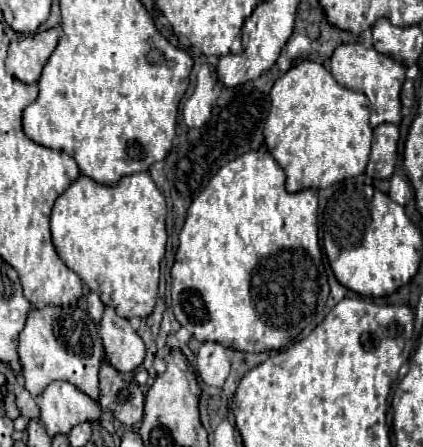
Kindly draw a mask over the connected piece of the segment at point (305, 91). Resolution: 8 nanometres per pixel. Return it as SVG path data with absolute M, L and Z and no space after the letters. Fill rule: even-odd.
M303 60L275 82L263 136L269 152L285 170L289 192L333 186L361 174L367 166L373 140L369 100L361 92L339 86L323 64Z

